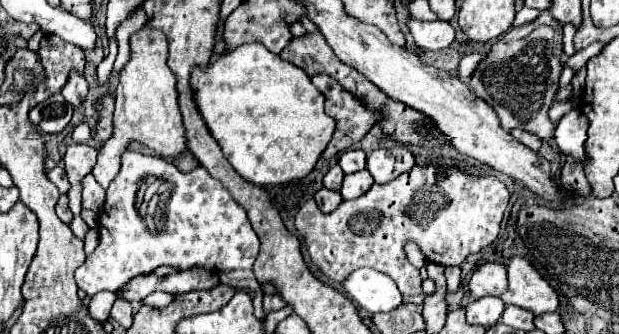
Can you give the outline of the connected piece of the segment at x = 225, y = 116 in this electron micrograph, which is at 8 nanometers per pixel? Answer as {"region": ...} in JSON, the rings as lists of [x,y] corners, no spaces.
{"region":[[[261,43],[241,45],[221,55],[205,69],[193,67],[189,87],[199,115],[213,139],[219,143],[223,155],[229,159],[233,169],[253,185],[279,185],[305,177],[315,167],[335,131],[335,121],[323,111],[323,93],[311,83],[309,75],[283,61],[279,55],[273,55]]]}

